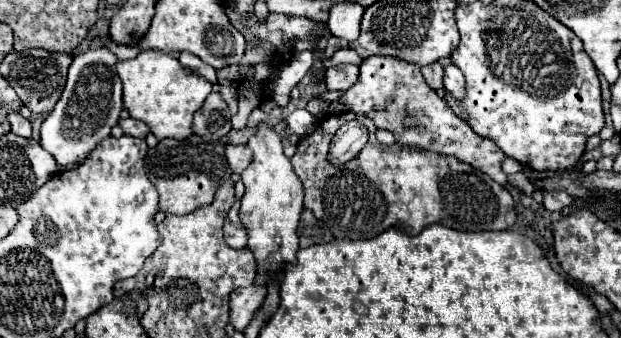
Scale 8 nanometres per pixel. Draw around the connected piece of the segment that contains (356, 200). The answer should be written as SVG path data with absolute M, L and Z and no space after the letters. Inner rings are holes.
M352 111L326 115L314 133L298 141L292 157L292 167L306 189L304 207L324 221L336 239L372 239L396 225L414 237L434 223L458 231L500 231L510 229L516 221L512 195L486 173L432 151L398 144L384 147L376 141L374 131L376 127L368 117ZM350 119L362 121L368 127L370 139L354 161L336 167L328 161L328 145L338 127Z

